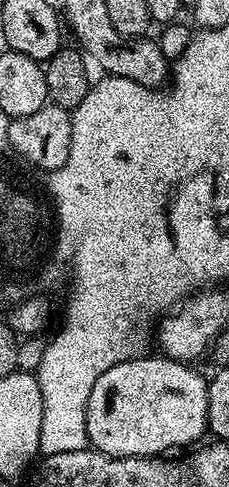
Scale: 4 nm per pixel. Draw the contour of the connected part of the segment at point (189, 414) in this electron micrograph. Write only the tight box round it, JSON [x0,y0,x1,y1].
[86,354,209,458]

